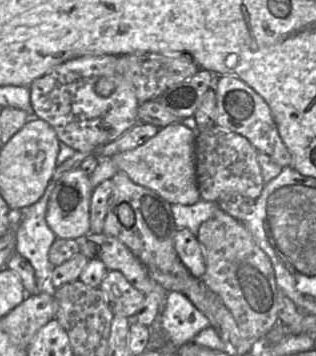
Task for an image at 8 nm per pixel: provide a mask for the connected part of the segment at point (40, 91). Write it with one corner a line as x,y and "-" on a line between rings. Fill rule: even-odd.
117,55
82,56
68,60
35,79
29,86
31,105
35,117
45,120
57,133
59,140
77,152
96,151
104,144
113,142
131,127
139,123
137,118
138,100
133,84
116,71
-
101,77
112,77
113,92
103,97
95,91
95,84

